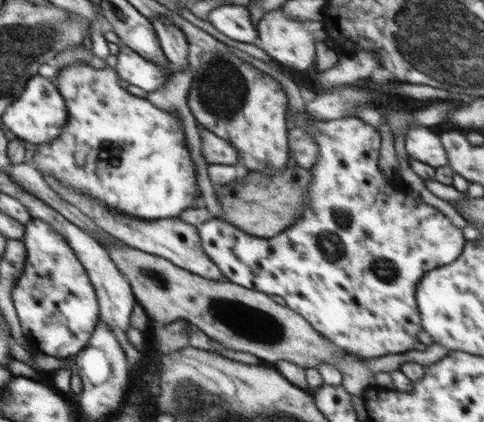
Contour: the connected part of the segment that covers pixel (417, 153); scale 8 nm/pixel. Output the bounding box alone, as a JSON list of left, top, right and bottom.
[405,123,449,168]

